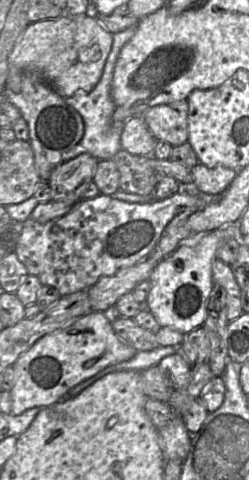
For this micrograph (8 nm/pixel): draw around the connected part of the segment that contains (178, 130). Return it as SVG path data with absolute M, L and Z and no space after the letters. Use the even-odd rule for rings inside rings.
M187 100L150 107L141 118L156 140L166 141L173 147L188 140Z

